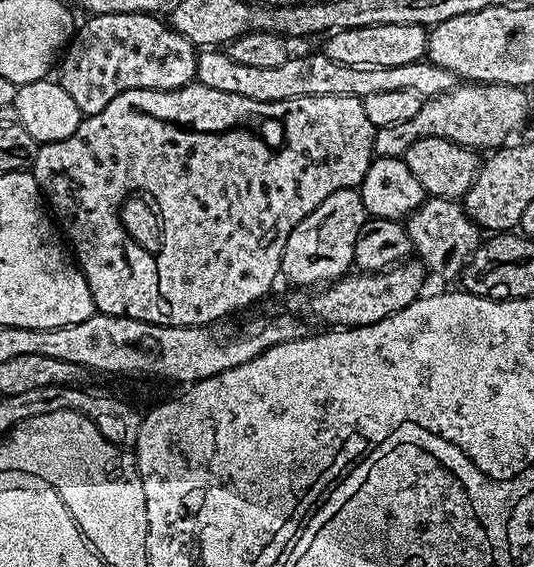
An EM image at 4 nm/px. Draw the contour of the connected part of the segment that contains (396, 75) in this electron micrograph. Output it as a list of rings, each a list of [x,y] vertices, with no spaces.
[[[202,49],[198,51],[196,61],[197,82],[208,85],[208,89],[220,89],[220,93],[236,93],[240,97],[248,97],[252,101],[292,101],[292,97],[356,97],[362,100],[372,93],[386,93],[391,89],[408,89],[417,95],[429,97],[451,91],[456,86],[456,77],[448,69],[440,69],[440,65],[429,61],[419,61],[412,65],[340,65],[340,61],[332,61],[325,53],[318,55],[302,55],[299,59],[287,57],[284,65],[276,65],[269,69],[259,69],[253,65],[240,65],[240,61],[232,61],[232,57],[222,49]]]

